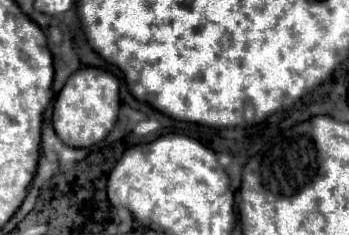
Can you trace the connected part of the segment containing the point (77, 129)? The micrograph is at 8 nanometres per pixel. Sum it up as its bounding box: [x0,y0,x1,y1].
[54,66,120,148]

